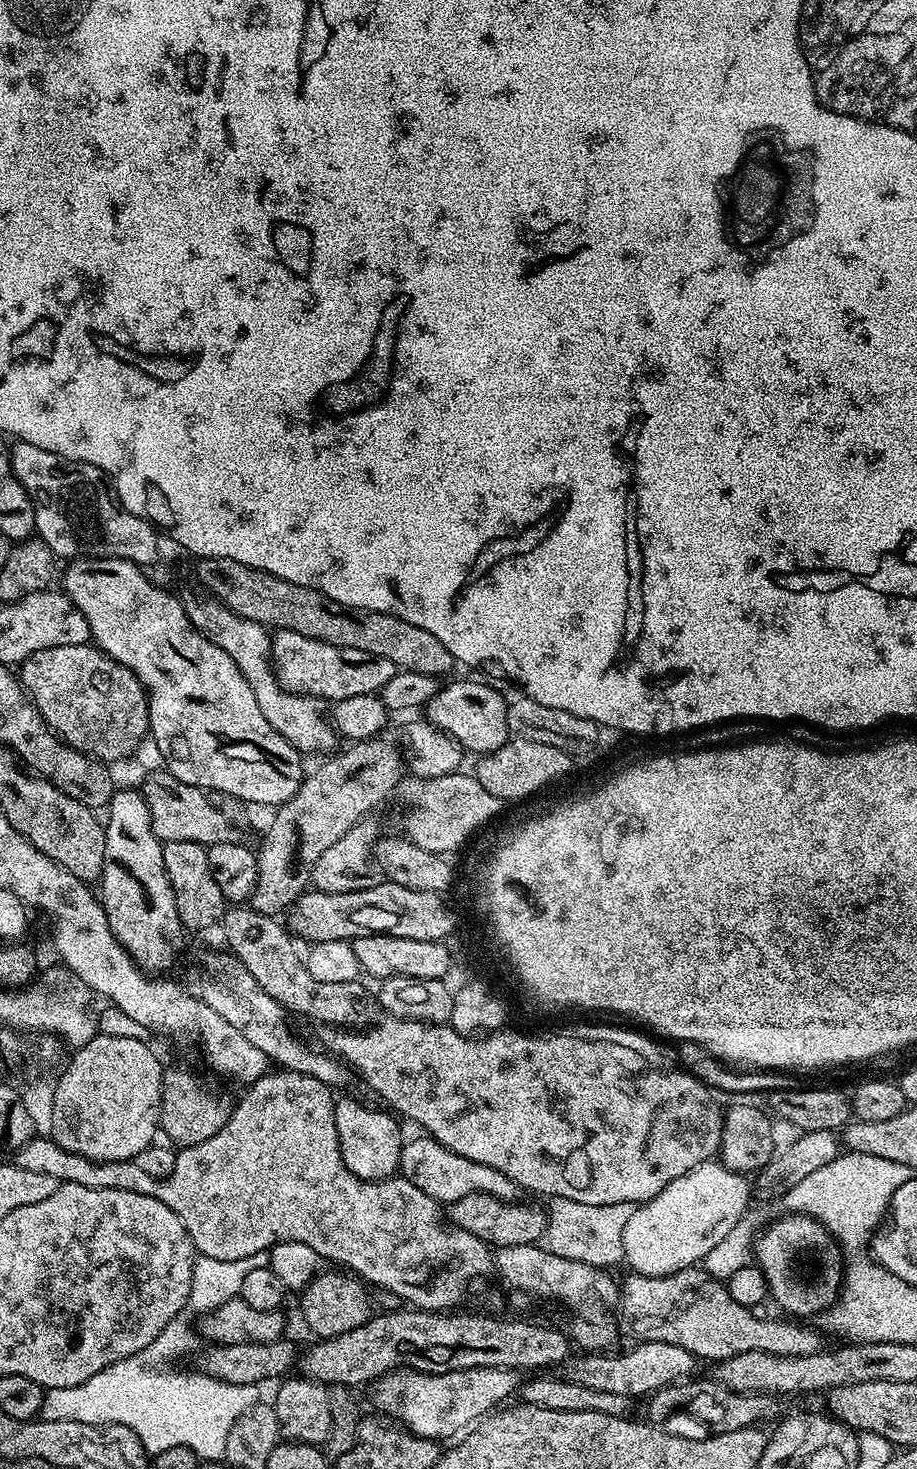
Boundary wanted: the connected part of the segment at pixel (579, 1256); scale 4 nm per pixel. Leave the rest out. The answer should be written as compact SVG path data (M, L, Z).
M555 1197L547 1205L548 1229L542 1237L542 1247L558 1258L574 1258L576 1262L586 1262L598 1270L612 1268L624 1259L622 1246L623 1231L630 1214L637 1205L618 1202L610 1206L586 1206L586 1202L574 1202L570 1198Z

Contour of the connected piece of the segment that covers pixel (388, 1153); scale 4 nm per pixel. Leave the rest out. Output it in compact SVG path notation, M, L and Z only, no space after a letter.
M342 1098L336 1100L334 1126L338 1130L342 1162L346 1162L346 1170L350 1170L350 1174L363 1180L391 1180L400 1170L400 1155L406 1143L406 1136L400 1133L401 1121L391 1111L383 1111L367 1108L360 1100L342 1100Z

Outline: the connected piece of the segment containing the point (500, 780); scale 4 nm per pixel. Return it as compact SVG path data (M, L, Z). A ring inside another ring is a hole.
M513 737L498 750L477 757L476 775L482 787L505 802L526 798L556 780L564 780L569 773L564 771L564 756L561 751L530 739Z

